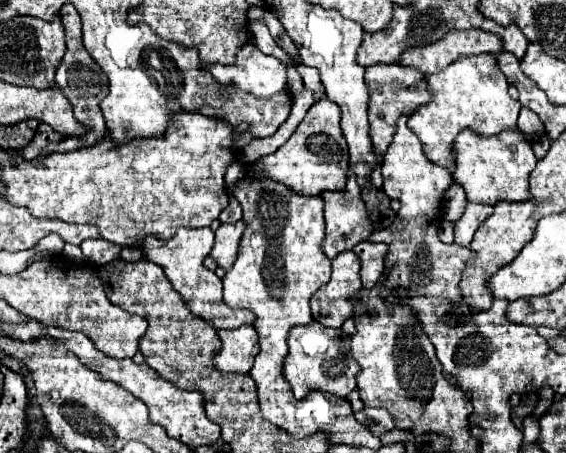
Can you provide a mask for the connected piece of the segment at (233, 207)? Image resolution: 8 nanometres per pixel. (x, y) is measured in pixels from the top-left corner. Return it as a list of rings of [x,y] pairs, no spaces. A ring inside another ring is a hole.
[[[229,197],[229,207],[219,215],[221,223],[237,223],[241,219],[241,205],[235,201],[235,197]]]

